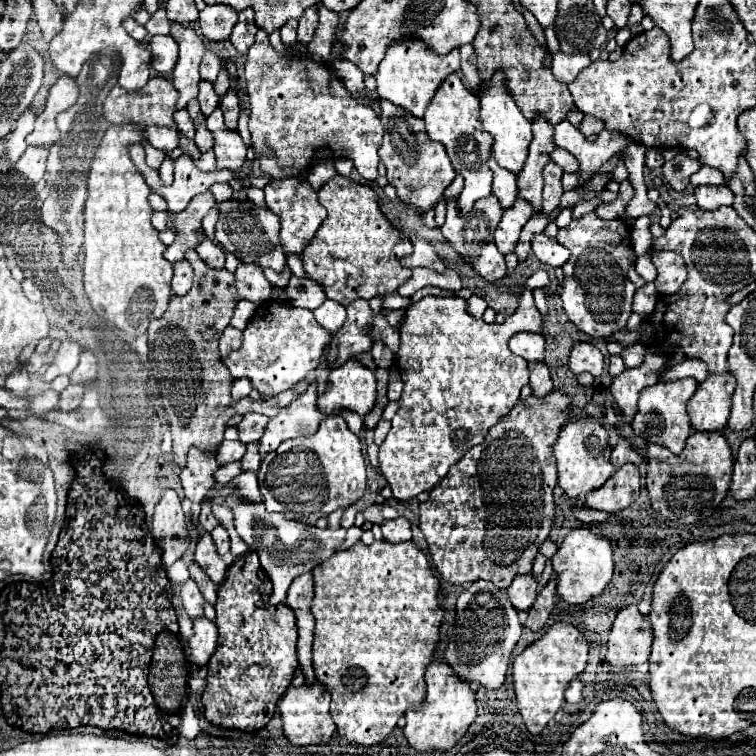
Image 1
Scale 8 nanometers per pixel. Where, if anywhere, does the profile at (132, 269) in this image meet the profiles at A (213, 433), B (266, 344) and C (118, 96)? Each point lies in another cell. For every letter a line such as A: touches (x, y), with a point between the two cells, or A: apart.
A: touches (161, 314)
B: apart
C: touches (127, 123)

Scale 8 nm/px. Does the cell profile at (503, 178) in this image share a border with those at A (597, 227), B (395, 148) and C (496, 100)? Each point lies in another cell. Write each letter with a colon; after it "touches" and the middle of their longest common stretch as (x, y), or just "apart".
A: apart
B: apart
C: touches (503, 167)

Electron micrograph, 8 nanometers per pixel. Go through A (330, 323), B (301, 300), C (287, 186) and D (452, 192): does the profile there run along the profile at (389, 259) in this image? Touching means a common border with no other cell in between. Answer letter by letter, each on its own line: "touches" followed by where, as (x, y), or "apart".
A: touches (336, 302)
B: touches (318, 284)
C: touches (320, 225)
D: apart

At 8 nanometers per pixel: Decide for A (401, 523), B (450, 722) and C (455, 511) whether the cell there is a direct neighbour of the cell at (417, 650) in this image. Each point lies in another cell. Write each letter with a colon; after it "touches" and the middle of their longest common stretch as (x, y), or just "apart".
A: touches (395, 543)
B: touches (424, 688)
C: touches (434, 569)

